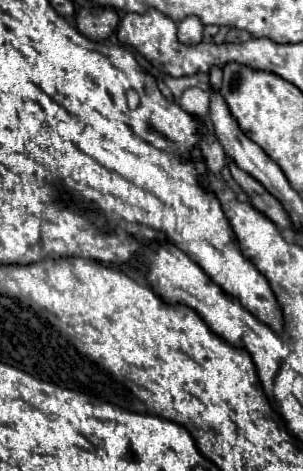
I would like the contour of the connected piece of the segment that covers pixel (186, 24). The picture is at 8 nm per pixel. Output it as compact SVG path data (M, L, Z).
M188 16L178 24L178 40L182 44L198 44L202 40L204 24L198 16Z

